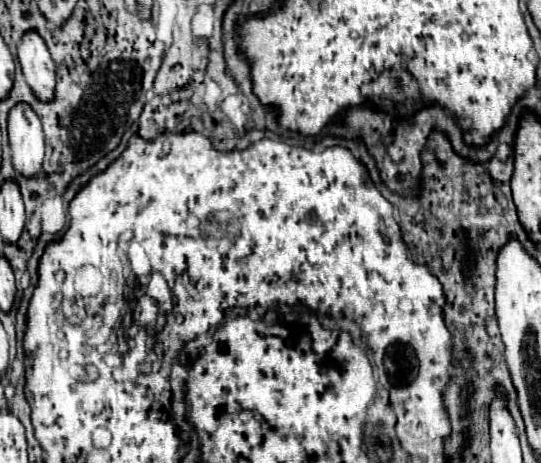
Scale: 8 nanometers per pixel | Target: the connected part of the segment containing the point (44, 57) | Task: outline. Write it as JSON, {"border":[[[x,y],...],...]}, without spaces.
{"border":[[[27,30],[17,48],[23,76],[39,100],[51,100],[55,92],[55,64],[37,30]]]}

